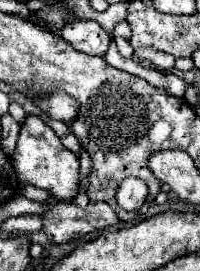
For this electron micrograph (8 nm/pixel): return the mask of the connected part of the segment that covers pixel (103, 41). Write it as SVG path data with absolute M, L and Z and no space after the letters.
M72 21L64 25L60 37L86 55L104 55L110 45L108 33L96 21Z

